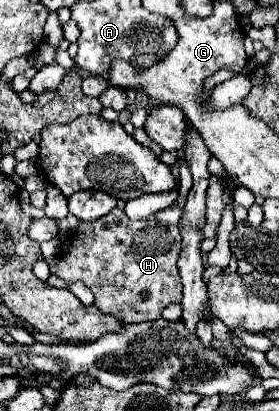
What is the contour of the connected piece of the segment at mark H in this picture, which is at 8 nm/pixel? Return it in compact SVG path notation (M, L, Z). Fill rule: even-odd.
M170 206L166 210L156 212L148 220L130 220L120 208L110 210L106 216L102 216L96 222L80 222L78 230L70 236L70 248L64 254L56 256L56 264L50 266L50 272L64 278L66 282L84 282L92 294L94 294L94 306L104 312L112 314L126 324L138 324L138 322L150 322L158 320L160 312L174 302L182 300L182 282L178 274L178 254L172 254L174 250L180 250L180 214L182 208Z

